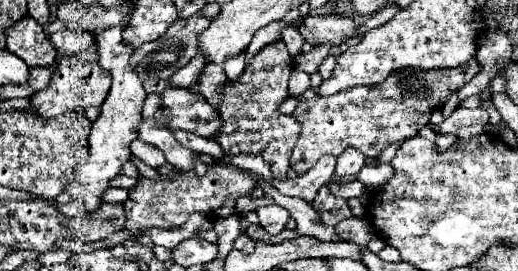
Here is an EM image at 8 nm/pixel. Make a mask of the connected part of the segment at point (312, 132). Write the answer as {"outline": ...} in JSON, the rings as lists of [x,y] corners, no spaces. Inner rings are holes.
{"outline":[[[476,59],[452,69],[396,71],[392,79],[374,87],[350,87],[336,95],[300,101],[294,117],[300,121],[302,131],[292,153],[292,167],[300,175],[314,167],[322,155],[338,157],[346,147],[356,147],[366,157],[378,157],[390,143],[414,137],[418,129],[428,123],[432,107],[442,107],[448,95],[464,87],[478,71],[480,65]]]}

